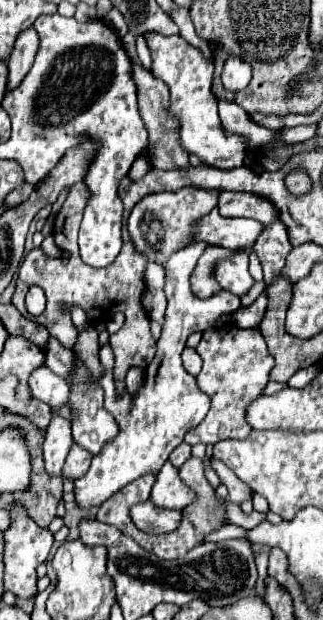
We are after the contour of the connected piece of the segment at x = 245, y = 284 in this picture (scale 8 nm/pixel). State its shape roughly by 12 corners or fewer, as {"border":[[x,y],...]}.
{"border":[[236,250],[216,262],[214,278],[236,296],[254,280],[248,272],[250,252]]}

